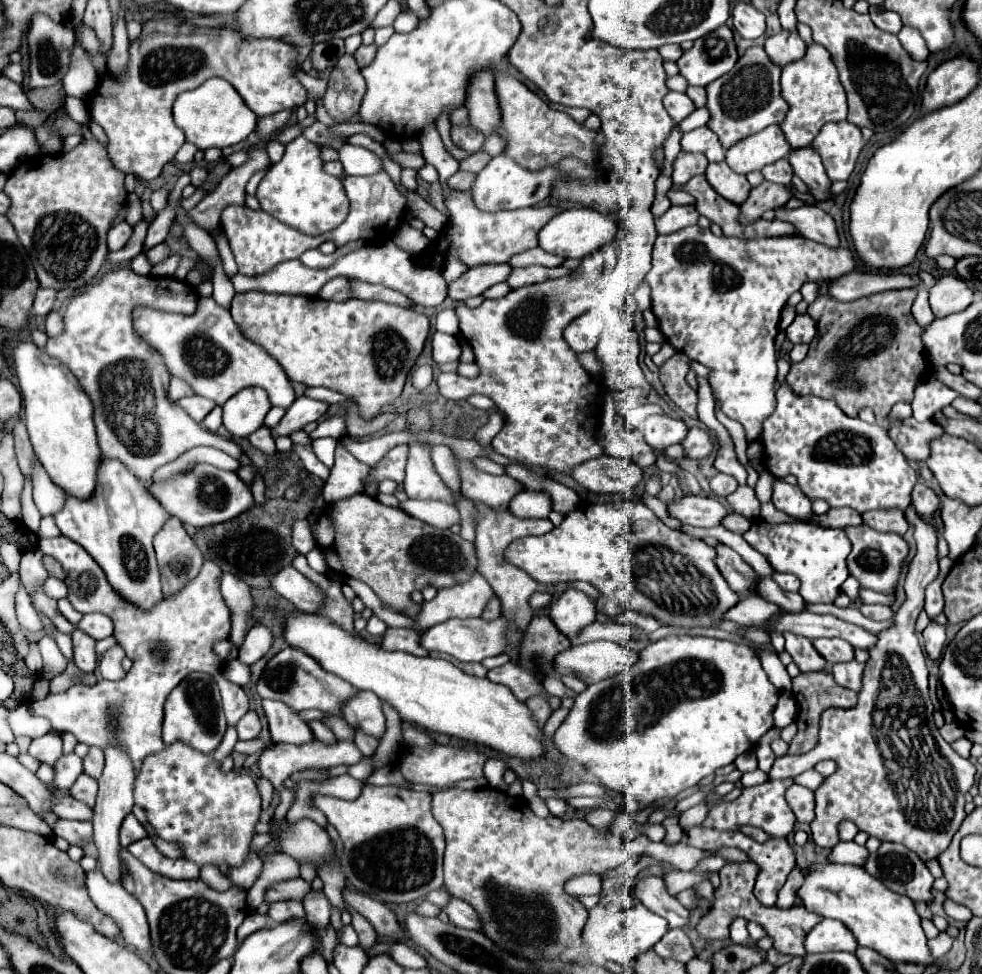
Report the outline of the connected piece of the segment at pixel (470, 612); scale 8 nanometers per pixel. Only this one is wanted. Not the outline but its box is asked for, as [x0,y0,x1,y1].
[411,573,493,633]

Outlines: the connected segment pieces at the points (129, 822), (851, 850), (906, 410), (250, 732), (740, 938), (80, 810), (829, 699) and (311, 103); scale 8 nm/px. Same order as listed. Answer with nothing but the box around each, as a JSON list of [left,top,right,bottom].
[[121,813,147,847],[827,843,869,865],[887,403,911,425],[237,711,261,739],[731,919,757,947],[53,791,93,821],[787,669,857,755],[297,70,327,115]]

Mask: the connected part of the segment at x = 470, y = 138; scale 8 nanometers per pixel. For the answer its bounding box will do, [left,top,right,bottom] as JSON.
[451,125,485,153]

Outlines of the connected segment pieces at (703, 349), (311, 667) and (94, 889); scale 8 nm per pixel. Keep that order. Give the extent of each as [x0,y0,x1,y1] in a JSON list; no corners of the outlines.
[[647,225,857,441],[257,647,359,717],[87,869,153,953]]

